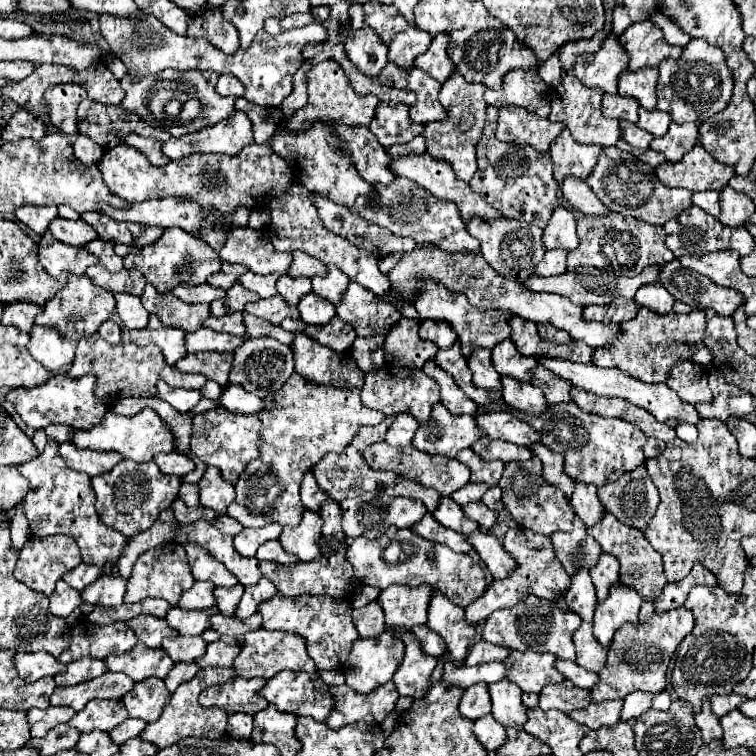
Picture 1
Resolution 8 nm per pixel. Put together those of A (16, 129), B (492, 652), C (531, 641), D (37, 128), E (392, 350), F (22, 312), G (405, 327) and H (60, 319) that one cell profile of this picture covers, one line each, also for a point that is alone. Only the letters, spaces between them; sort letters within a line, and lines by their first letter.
A D
B
C
E G
F
H

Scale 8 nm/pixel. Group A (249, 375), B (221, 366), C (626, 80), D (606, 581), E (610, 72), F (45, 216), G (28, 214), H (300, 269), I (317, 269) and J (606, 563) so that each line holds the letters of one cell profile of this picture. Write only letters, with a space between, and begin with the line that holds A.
A
B
C
D J
E
F G
H I

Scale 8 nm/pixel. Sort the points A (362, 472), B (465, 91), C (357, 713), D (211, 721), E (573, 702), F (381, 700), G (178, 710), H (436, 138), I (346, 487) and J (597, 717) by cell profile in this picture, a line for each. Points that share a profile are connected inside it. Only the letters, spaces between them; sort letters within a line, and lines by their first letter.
A I
B H
C F
D G
E
J

